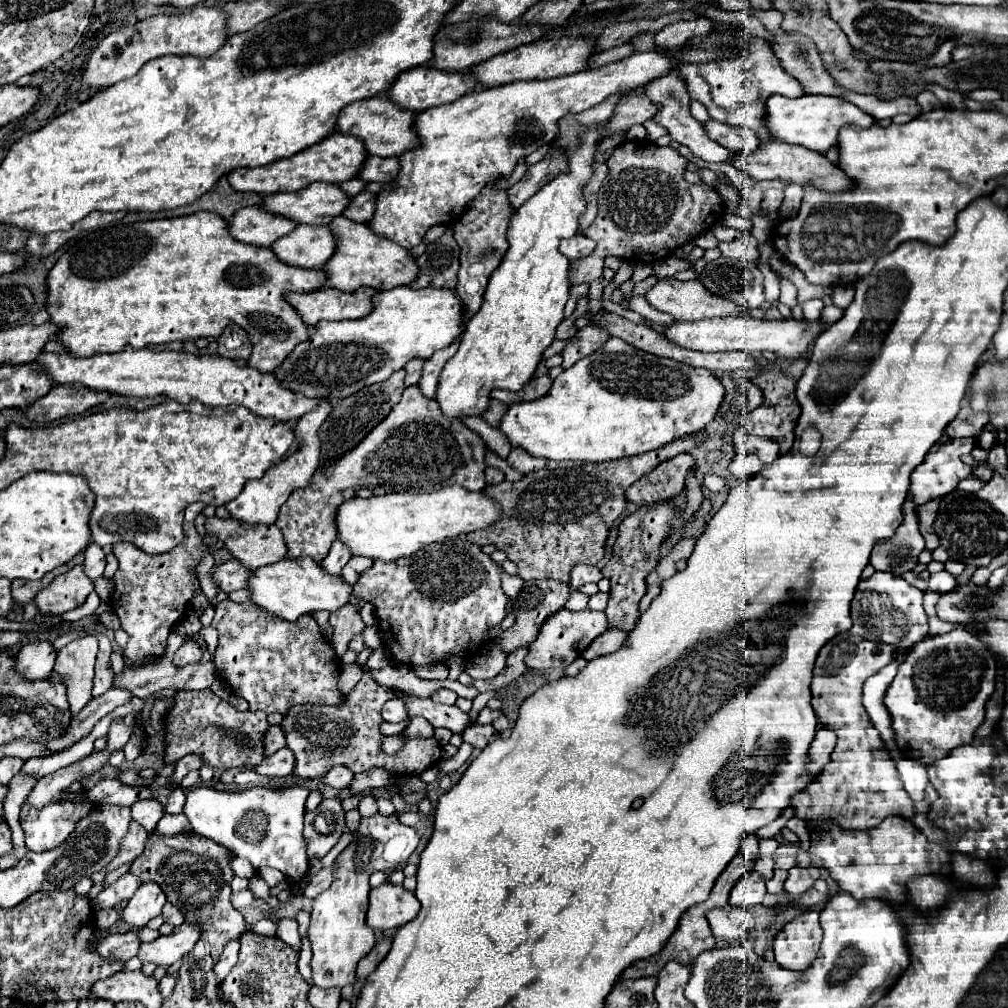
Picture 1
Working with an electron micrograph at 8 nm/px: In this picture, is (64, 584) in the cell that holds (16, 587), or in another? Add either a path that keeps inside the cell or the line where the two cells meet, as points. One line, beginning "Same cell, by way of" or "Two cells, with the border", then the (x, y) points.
Two cells, with the border (34, 600), (37, 593), (40, 593), (41, 589), (50, 585), (55, 577), (64, 575), (77, 565), (83, 565)

